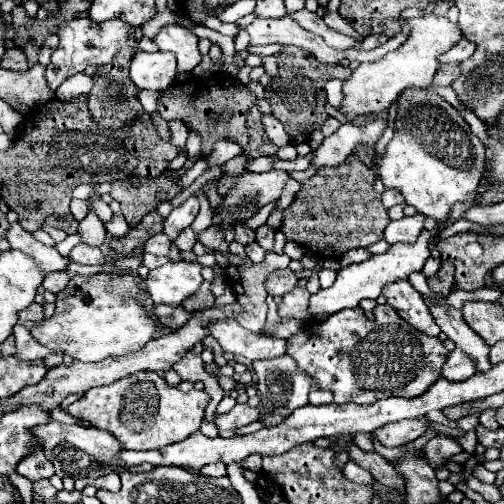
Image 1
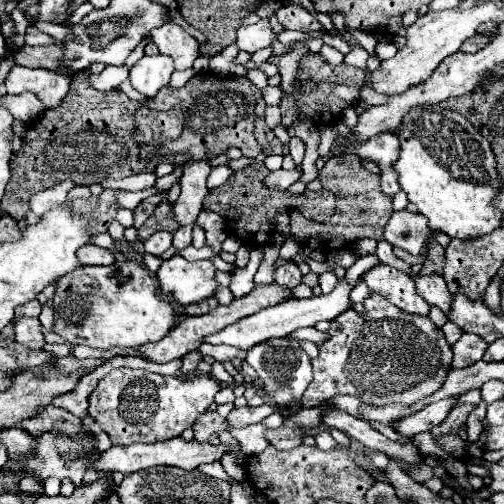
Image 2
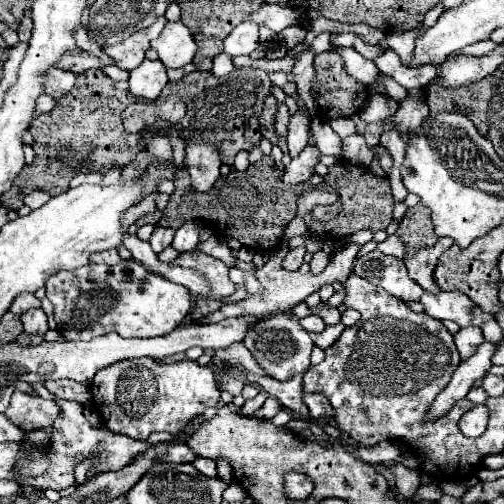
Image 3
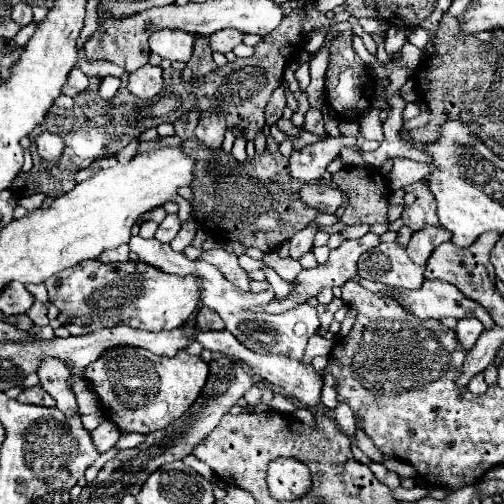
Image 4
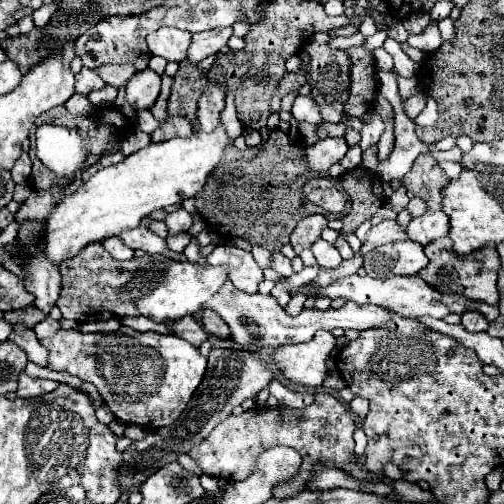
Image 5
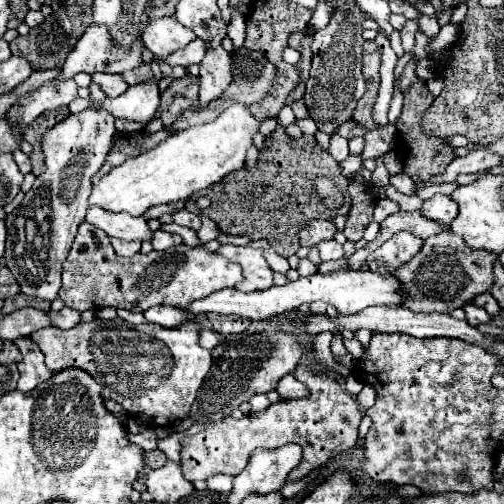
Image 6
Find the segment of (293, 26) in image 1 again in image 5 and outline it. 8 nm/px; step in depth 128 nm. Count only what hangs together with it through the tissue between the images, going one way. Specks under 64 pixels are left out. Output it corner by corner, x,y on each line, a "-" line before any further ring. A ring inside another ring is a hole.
216,28
208,32
198,32
192,36
192,44
186,58
196,64
210,54
218,54
220,48
228,44
230,36
232,36
232,28

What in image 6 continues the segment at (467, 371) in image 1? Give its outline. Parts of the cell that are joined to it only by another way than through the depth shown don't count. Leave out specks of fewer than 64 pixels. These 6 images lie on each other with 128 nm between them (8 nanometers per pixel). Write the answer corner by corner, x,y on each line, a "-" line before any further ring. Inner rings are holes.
466,304
466,306
464,306
464,312
466,312
466,322
472,324
474,328
492,320
490,314
484,312
484,308
478,308
478,306
474,306
474,304

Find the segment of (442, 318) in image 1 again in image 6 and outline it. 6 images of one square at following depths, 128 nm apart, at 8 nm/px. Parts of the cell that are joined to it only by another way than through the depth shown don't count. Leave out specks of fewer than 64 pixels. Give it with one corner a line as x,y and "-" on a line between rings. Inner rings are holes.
434,196
432,200
426,200
420,208
420,214
422,216
428,216
428,220
436,220
442,230
448,230
450,228
450,222
456,218
458,214
458,206
452,202
450,196

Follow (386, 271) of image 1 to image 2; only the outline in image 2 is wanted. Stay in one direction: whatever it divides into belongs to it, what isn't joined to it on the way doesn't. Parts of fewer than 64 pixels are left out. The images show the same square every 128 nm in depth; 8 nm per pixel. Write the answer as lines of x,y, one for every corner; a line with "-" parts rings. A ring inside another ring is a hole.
346,278
338,280
336,288
330,292
330,294
322,294
322,296
312,296
308,300
286,300
282,304
276,304
276,306
268,306
248,318
242,318
238,322
234,322
232,326
212,334
206,338
208,344
228,344
228,346
236,346
240,350
250,350
252,346
256,344
262,344
264,340
270,340
270,338
284,338
288,336
290,332
298,330
298,328
304,328
304,326
314,326
316,322
320,320
334,320
336,316
340,316
344,310
350,308
350,292
352,292
352,286
348,284

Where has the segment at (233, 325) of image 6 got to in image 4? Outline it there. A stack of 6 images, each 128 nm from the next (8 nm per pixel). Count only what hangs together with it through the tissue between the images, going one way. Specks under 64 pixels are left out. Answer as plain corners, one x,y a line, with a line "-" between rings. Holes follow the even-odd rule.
202,306
198,310
198,314
196,314
196,326
200,330
224,330
222,318
214,310
210,310
206,306

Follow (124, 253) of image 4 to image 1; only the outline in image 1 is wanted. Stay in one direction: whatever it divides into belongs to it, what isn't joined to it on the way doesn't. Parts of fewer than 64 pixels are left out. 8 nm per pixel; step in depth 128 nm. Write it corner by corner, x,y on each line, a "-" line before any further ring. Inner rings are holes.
86,244
74,246
72,252
70,252
70,260
78,262
78,264
94,264
94,266
102,266
106,262
100,248
92,248
92,246
86,246

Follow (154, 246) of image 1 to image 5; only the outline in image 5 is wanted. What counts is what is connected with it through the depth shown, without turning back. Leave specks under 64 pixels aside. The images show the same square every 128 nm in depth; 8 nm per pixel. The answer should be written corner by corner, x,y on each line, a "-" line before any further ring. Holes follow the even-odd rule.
180,208
172,214
168,214
164,222
168,226
168,234
172,236
172,234
178,234
178,232
186,232
192,226
192,216
184,208

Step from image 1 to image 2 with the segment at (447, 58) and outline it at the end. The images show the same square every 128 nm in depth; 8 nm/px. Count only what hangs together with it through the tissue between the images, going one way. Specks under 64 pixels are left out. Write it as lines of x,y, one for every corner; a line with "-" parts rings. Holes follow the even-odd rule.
472,36
472,38
468,38
462,46
460,46
460,52
476,52
476,50
482,50
486,44
490,42
490,36

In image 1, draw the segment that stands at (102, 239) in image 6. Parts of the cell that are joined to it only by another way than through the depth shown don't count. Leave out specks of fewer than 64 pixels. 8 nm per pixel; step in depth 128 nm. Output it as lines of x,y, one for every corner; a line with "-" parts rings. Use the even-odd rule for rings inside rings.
118,274
74,276
68,282
68,286
56,296
54,316
36,324
30,332
46,348
68,354
80,362
100,362
100,360
106,360
108,356
130,354
130,352
142,348
144,344
148,344
148,340
152,340
156,336
156,330
158,330
154,318
150,318
144,312
138,284
140,284
140,280
136,276
130,276
130,274
122,274
122,276
118,276

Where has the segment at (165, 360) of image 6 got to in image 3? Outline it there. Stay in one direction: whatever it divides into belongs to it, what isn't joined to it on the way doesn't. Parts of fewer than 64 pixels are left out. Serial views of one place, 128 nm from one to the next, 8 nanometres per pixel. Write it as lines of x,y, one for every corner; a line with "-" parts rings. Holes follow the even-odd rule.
134,358
102,368
92,380
94,408
102,424
134,440
148,440
152,432
180,432
194,416
216,406
220,390
216,388
214,370
192,360
160,366
152,358

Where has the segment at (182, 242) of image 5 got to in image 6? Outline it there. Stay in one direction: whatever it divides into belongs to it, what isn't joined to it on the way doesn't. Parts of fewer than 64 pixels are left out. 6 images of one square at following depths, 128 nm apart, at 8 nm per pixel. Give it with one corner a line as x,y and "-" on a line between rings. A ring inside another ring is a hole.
162,230
154,232
154,238
152,238
154,250
166,250
166,248
178,246
178,244
182,244
182,238
180,238
178,234
166,234
166,232
162,232

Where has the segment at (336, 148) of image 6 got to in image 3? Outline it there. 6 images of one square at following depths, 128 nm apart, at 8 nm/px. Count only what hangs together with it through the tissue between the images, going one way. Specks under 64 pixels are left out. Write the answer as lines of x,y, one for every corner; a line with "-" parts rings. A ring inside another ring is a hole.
340,117
329,121
331,128
340,136
346,138
357,132
356,124
350,117
-
306,146
304,152
286,166
284,176
282,176
284,184
300,184
300,182
306,182
312,176
312,168
320,162
320,158
322,158
322,154
318,152
318,148

